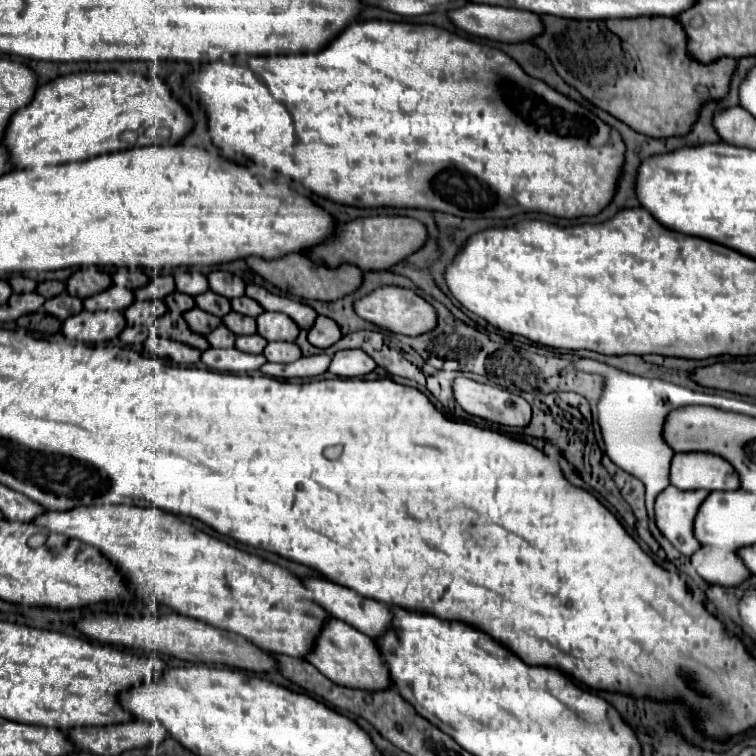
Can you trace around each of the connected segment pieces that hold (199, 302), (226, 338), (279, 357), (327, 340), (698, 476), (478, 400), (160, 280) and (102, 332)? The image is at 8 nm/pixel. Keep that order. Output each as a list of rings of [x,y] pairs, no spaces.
[[[210,290],[204,292],[204,294],[200,294],[200,296],[196,296],[194,300],[196,300],[196,306],[198,306],[198,308],[202,308],[204,312],[210,312],[210,314],[214,314],[214,316],[218,316],[218,318],[226,316],[226,314],[232,310],[228,298],[218,296],[218,294],[210,292]]]
[[[220,324],[220,328],[216,328],[214,332],[210,332],[206,336],[206,340],[210,342],[212,348],[232,348],[234,340],[236,340],[236,334],[230,332],[224,324]]]
[[[268,342],[262,354],[266,356],[268,362],[280,362],[280,364],[294,362],[302,356],[300,348],[294,342]]]
[[[318,316],[314,326],[308,332],[308,340],[316,348],[330,348],[340,338],[342,338],[342,334],[340,334],[338,324],[332,318],[328,318],[328,316]]]
[[[686,452],[672,458],[670,482],[680,490],[738,490],[740,478],[732,464],[708,452]]]
[[[468,378],[454,380],[454,398],[468,414],[496,424],[524,428],[532,418],[530,404],[522,396]]]
[[[156,276],[150,280],[148,286],[136,290],[136,300],[150,300],[150,298],[166,298],[176,290],[172,276]]]
[[[80,312],[62,324],[62,334],[70,342],[108,342],[126,326],[122,312]]]

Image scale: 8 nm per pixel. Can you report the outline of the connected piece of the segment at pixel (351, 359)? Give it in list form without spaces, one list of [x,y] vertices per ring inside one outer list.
[[[342,350],[334,354],[330,372],[340,378],[358,378],[370,374],[376,368],[376,362],[364,354],[364,350]]]

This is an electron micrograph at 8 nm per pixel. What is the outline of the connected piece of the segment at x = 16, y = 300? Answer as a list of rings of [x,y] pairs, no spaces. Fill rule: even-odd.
[[[28,292],[28,294],[12,294],[8,304],[20,312],[38,312],[44,306],[46,298],[36,294],[36,292]]]

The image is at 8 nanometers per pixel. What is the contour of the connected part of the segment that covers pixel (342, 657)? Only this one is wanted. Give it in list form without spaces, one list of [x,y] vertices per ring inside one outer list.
[[[336,618],[328,620],[326,628],[322,630],[322,636],[318,636],[318,640],[316,640],[314,650],[306,658],[326,678],[330,678],[332,682],[336,682],[340,686],[360,688],[360,690],[368,690],[368,692],[378,692],[382,688],[392,686],[388,664],[384,664],[384,658],[376,646],[376,640]]]

